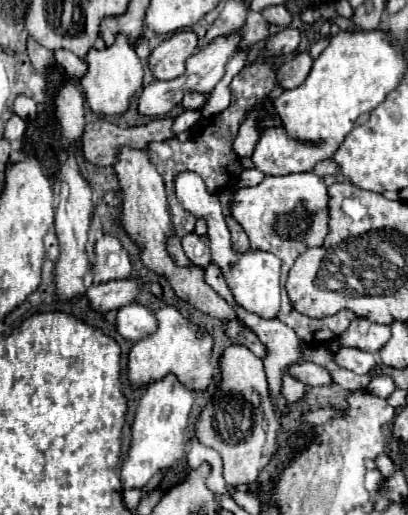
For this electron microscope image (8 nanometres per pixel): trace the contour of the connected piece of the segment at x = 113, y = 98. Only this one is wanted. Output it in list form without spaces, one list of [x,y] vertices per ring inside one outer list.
[[[118,35],[112,47],[106,47],[100,53],[88,53],[84,61],[88,65],[88,71],[86,75],[80,77],[80,85],[86,93],[84,97],[86,97],[88,107],[96,115],[106,115],[106,117],[116,117],[116,115],[126,113],[132,97],[144,85],[144,77],[146,77],[146,65],[144,61],[136,57],[128,39],[124,35]]]

